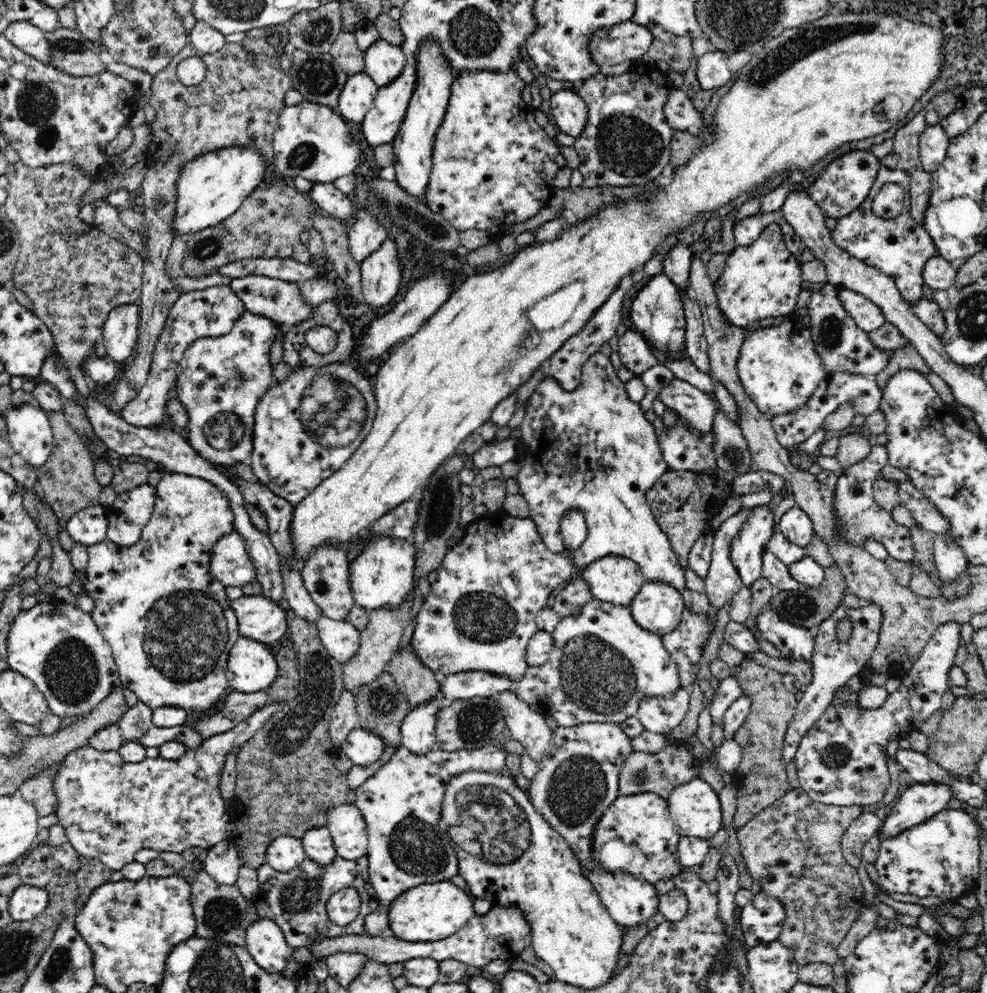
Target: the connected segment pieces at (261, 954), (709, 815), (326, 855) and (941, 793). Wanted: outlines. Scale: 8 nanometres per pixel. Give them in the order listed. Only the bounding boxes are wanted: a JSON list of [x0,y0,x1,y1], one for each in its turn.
[[245,918,295,974],[667,776,723,841],[301,826,337,865],[881,783,953,840]]

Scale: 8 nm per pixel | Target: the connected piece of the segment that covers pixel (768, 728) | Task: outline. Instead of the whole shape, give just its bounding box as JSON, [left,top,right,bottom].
[730,660,797,828]

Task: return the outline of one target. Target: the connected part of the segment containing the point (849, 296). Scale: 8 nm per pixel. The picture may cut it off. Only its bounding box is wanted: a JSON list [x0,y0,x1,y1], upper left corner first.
[838,288,885,333]

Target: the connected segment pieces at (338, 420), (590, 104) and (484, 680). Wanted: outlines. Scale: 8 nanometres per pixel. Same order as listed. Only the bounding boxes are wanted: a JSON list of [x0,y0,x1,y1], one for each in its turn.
[[249,361,377,505],[573,62,676,187],[440,670,515,700]]

